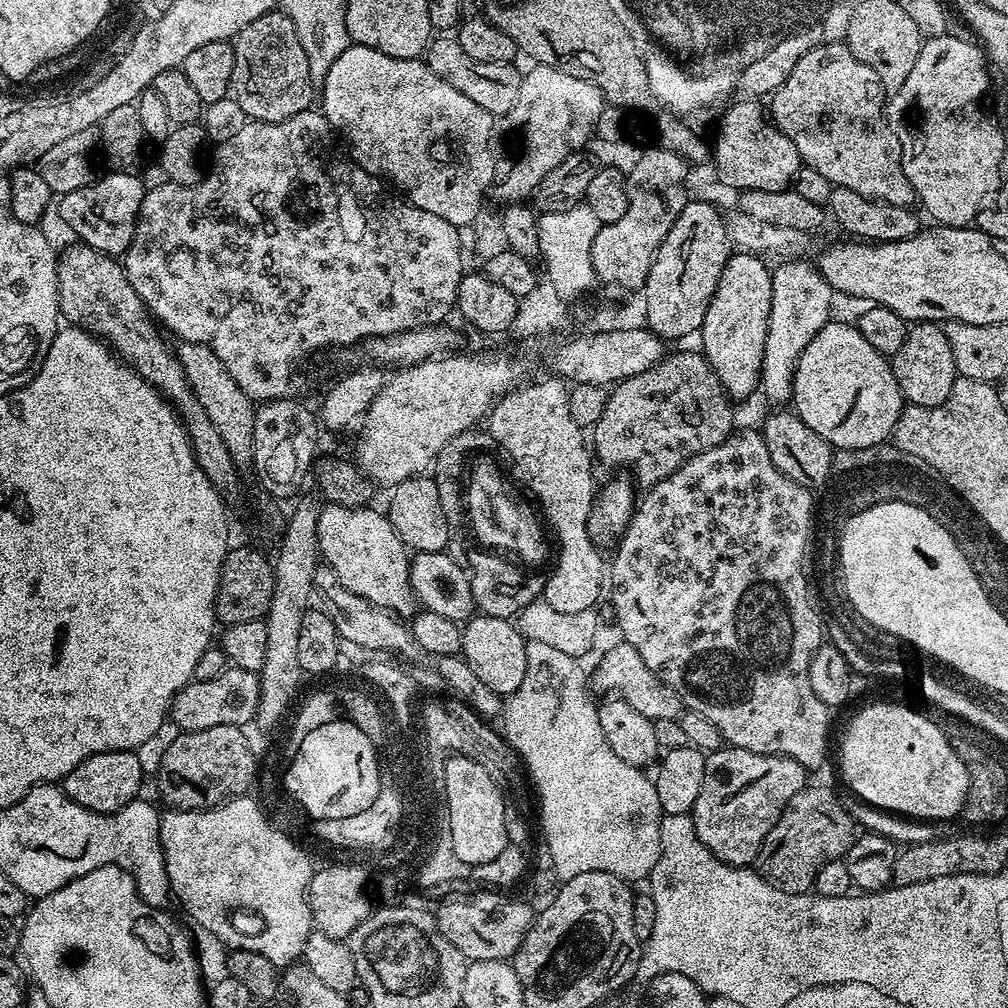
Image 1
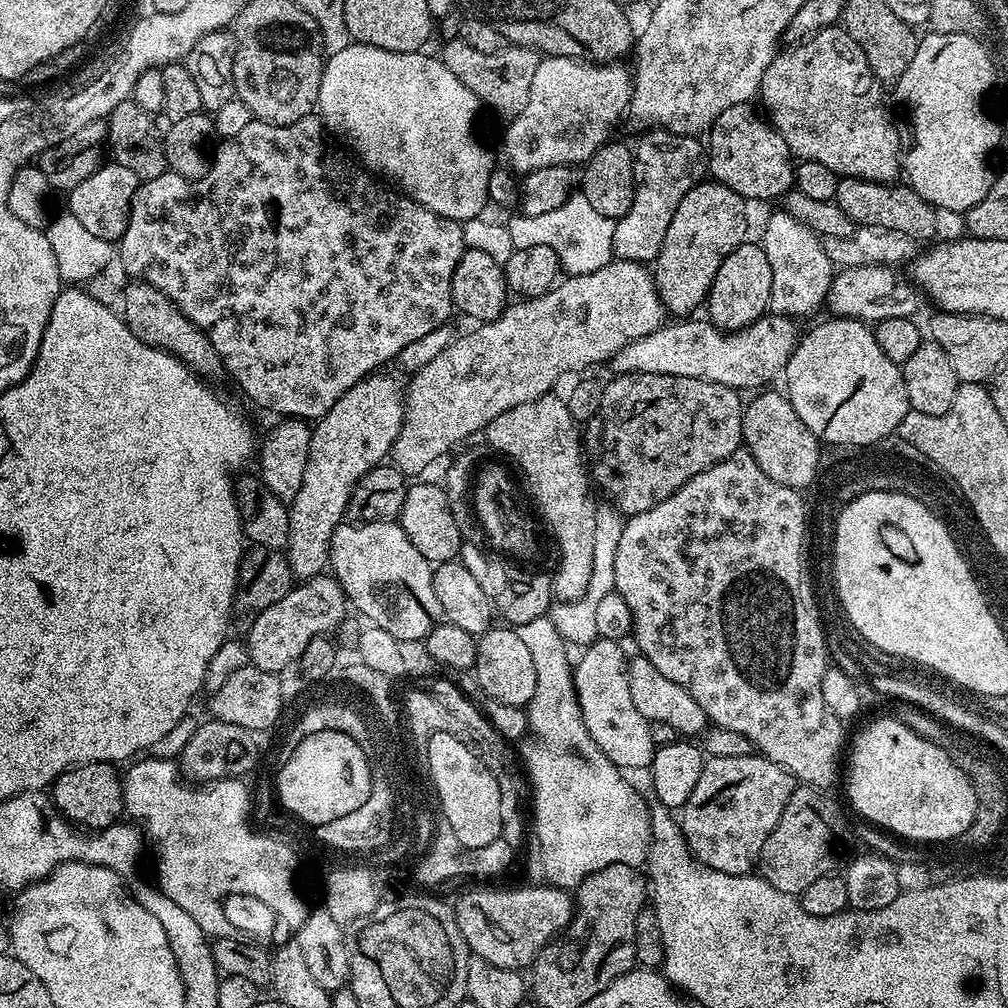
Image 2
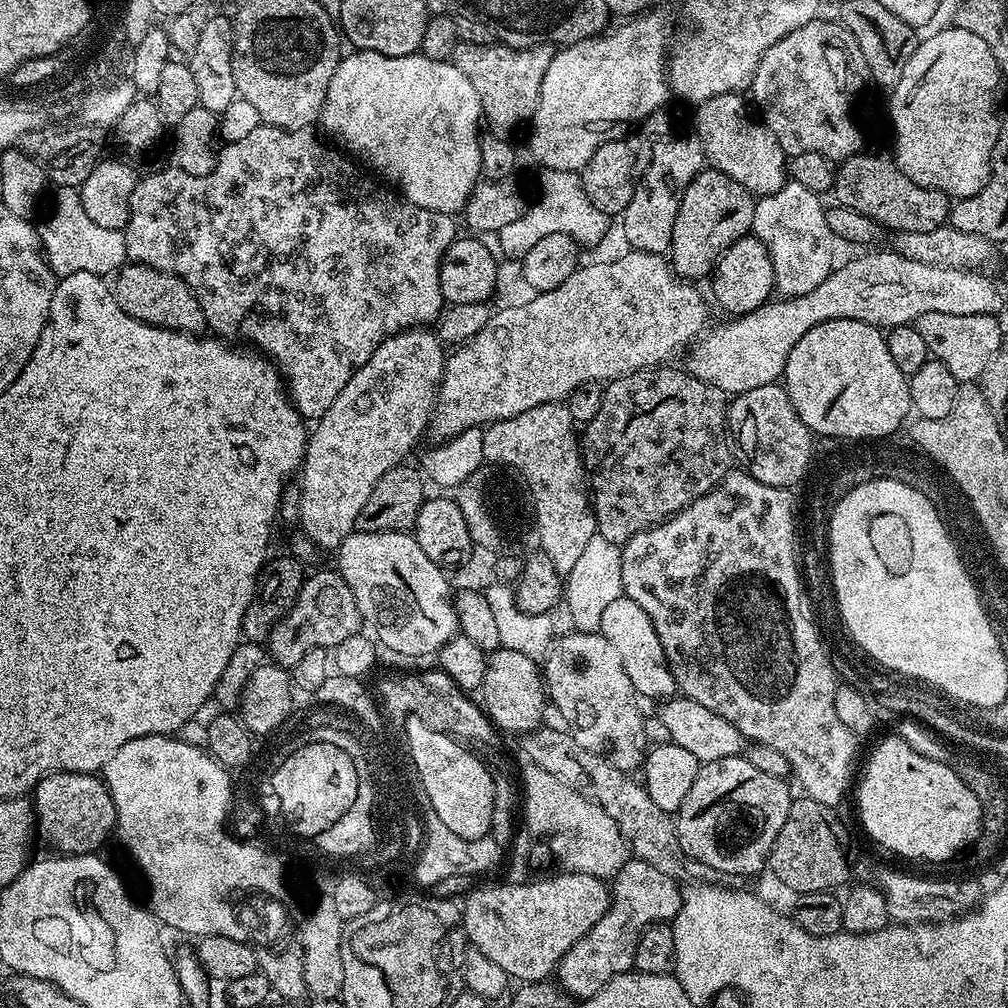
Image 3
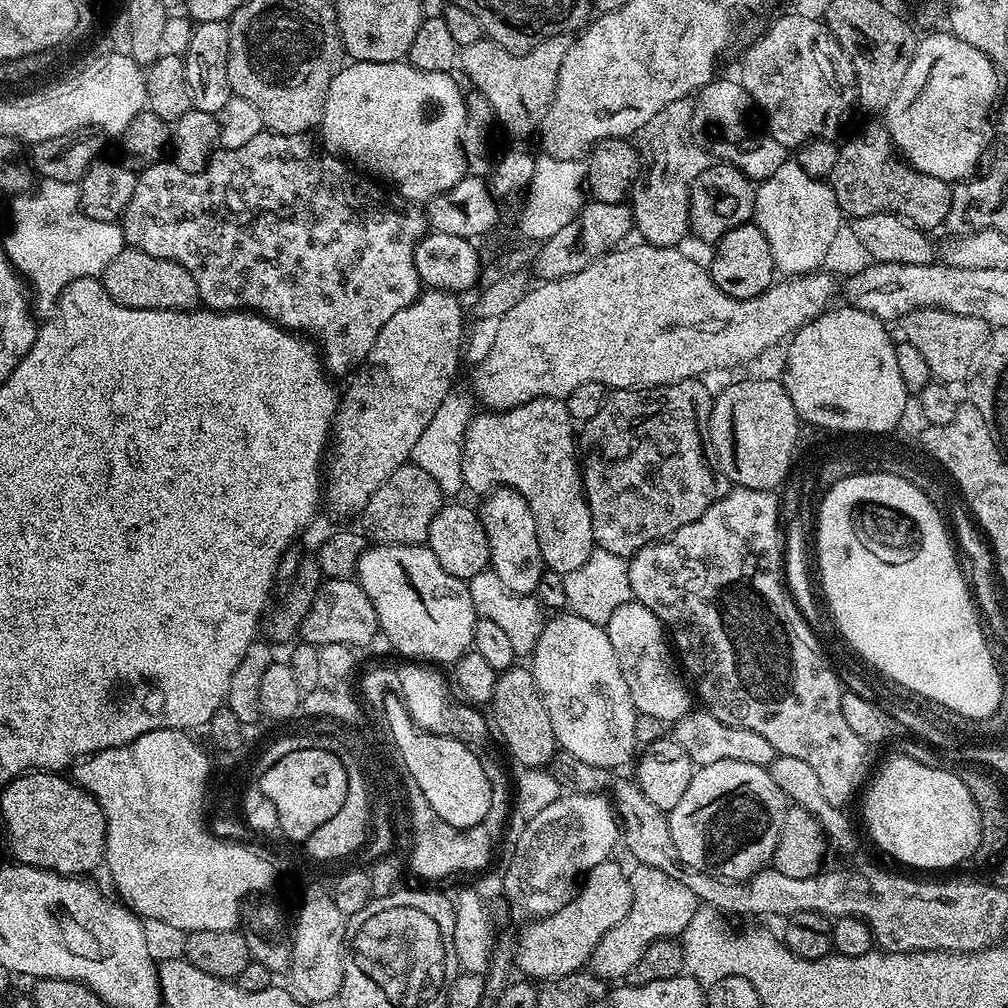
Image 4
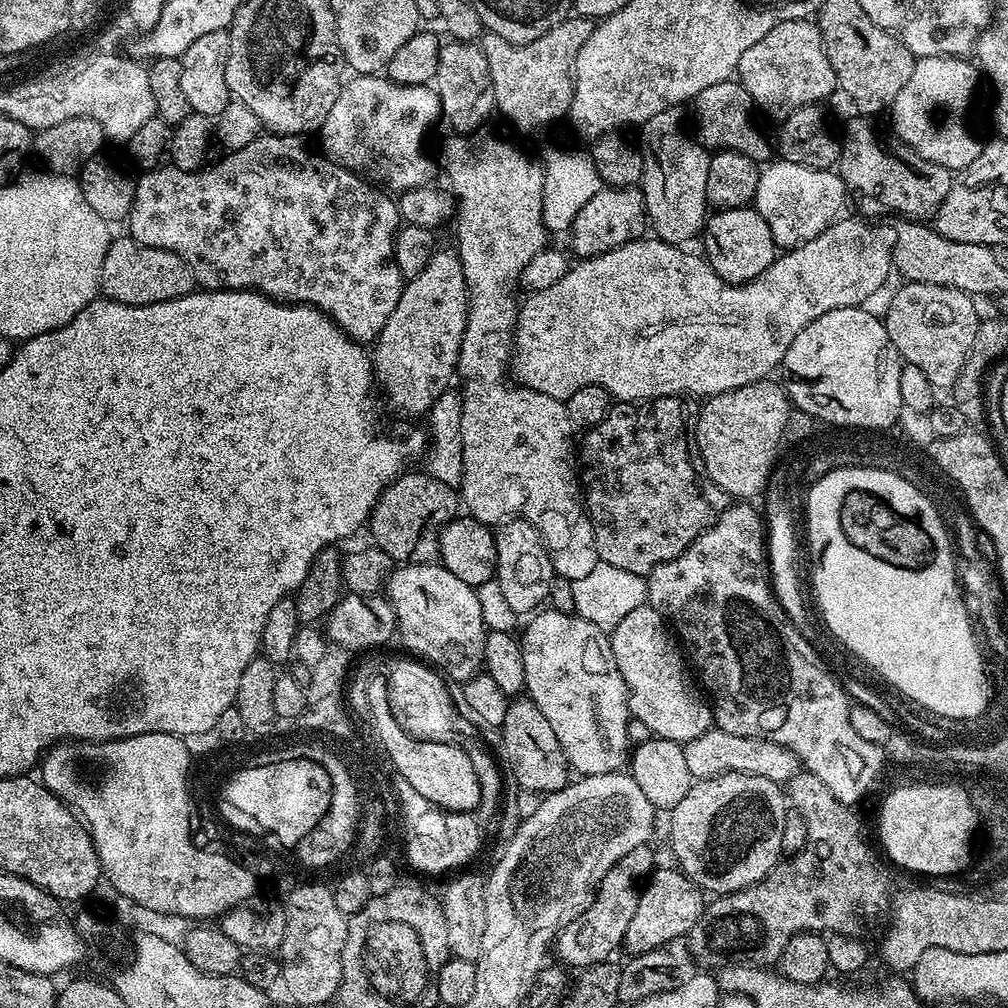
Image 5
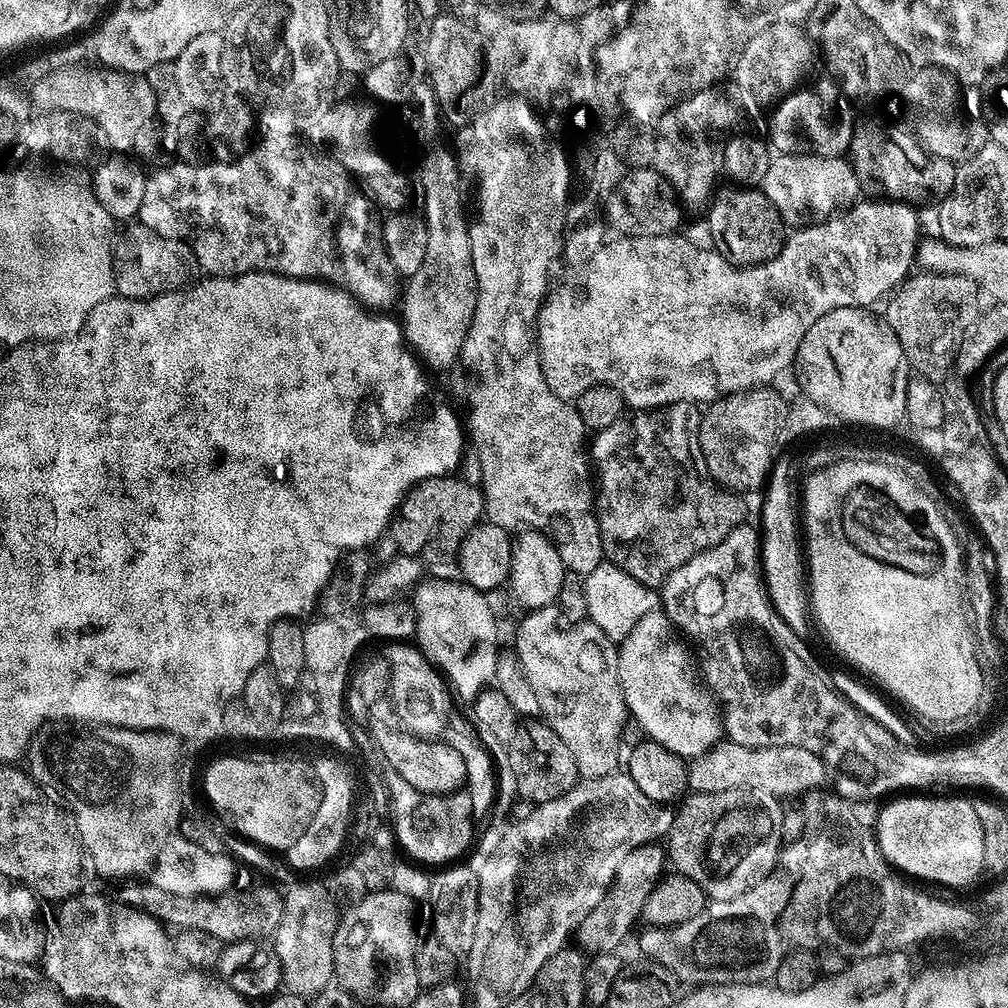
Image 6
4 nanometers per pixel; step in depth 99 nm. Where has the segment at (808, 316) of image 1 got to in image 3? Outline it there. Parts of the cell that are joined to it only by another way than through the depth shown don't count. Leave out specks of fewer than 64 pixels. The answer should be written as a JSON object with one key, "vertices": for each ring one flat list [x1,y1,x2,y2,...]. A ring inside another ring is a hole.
{"vertices":[[786,182,774,194,757,199,751,235,758,237,762,246,766,246,770,262,774,266,775,291,785,297,810,294,814,286,822,286,822,282,826,282,834,267,832,251,838,247,838,241,830,226,826,226,826,204,820,200,823,199,814,190,806,190,806,186,791,182]]}

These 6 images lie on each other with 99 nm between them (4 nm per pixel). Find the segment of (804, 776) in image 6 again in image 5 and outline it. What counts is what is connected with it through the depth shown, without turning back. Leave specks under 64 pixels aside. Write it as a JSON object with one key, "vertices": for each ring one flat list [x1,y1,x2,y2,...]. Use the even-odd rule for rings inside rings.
{"vertices":[[715,726,709,728,706,734,684,745,684,753,686,767,690,769,690,774,696,780,709,780,727,772,741,772,761,776,770,782,784,786,802,768,800,759,790,750,786,750,786,746,778,746,774,742,758,738,738,738,738,734,726,734]]}

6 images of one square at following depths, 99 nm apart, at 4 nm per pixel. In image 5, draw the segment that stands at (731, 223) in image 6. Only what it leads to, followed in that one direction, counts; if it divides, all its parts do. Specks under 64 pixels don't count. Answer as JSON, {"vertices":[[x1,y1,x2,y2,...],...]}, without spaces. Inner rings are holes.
{"vertices":[[755,206,713,211,707,217,702,233,703,240,703,255,708,265,722,277,725,284,745,284,758,278,758,274,767,270,778,255,774,234,770,234,766,218,762,218]]}

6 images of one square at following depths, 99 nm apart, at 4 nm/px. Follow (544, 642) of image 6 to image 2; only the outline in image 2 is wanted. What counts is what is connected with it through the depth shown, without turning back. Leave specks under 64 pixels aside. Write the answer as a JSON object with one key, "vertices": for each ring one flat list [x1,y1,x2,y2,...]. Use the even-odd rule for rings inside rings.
{"vertices":[[597,638,595,642,587,645,586,650,574,664,572,677,576,687,576,701,582,710,582,722,586,722,586,730,590,738,610,758,610,762,621,770,628,768,651,769,652,759,656,753,658,745,650,738,650,721,642,714,638,714,638,706,634,706,634,698,630,692,630,682,628,681,628,660,620,653,621,645,615,640,601,640]]}

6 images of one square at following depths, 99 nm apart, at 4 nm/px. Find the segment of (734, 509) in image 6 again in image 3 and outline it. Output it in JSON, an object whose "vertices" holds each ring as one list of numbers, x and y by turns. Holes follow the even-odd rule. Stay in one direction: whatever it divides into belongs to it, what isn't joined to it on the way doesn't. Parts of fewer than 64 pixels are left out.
{"vertices":[[668,367,640,368,607,381,602,406,598,406,598,414,594,414,592,421,583,425,579,437,597,533,621,546,634,538,634,534,661,524,690,506,690,502,702,498,702,494,718,486,734,468,734,448,728,430,729,397,722,390,694,378,683,367]]}

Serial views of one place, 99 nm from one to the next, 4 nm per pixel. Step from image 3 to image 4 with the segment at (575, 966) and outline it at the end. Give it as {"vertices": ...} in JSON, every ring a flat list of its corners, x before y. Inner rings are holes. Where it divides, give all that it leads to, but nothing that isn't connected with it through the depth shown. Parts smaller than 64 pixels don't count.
{"vertices":[[636,864,633,869,628,878,632,887,630,914,626,914,626,918,622,918,622,922,618,922,614,930,606,930,602,942,594,946,590,961,590,971,606,982,620,982,628,977,638,958,642,958,642,954,646,954,646,950,654,942,683,937,686,926,690,926,690,918,694,918,698,907,694,890,689,890,683,882,670,878,670,874,654,870,654,866,645,864]]}

